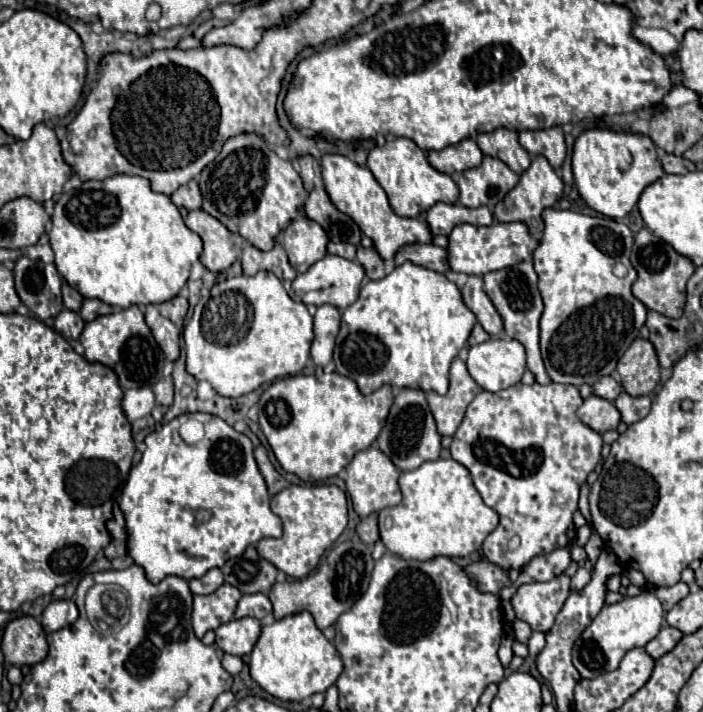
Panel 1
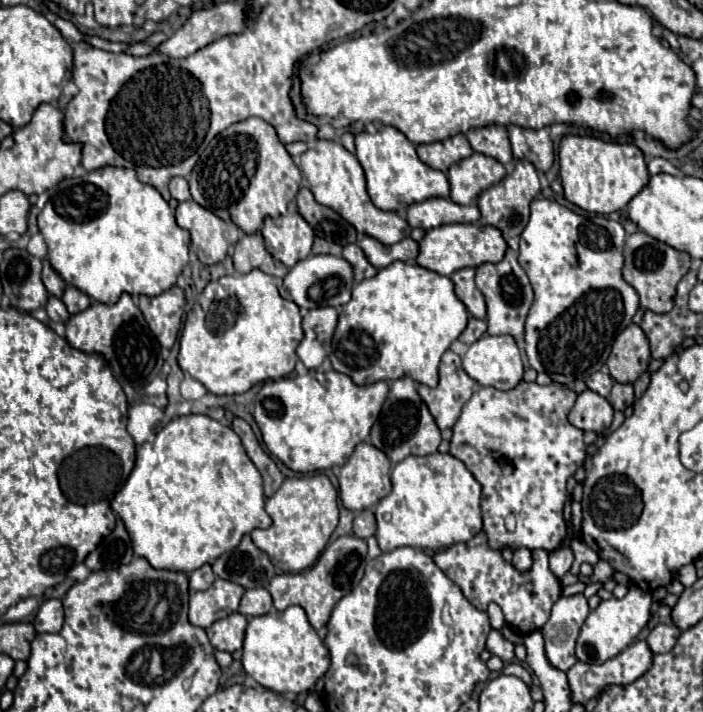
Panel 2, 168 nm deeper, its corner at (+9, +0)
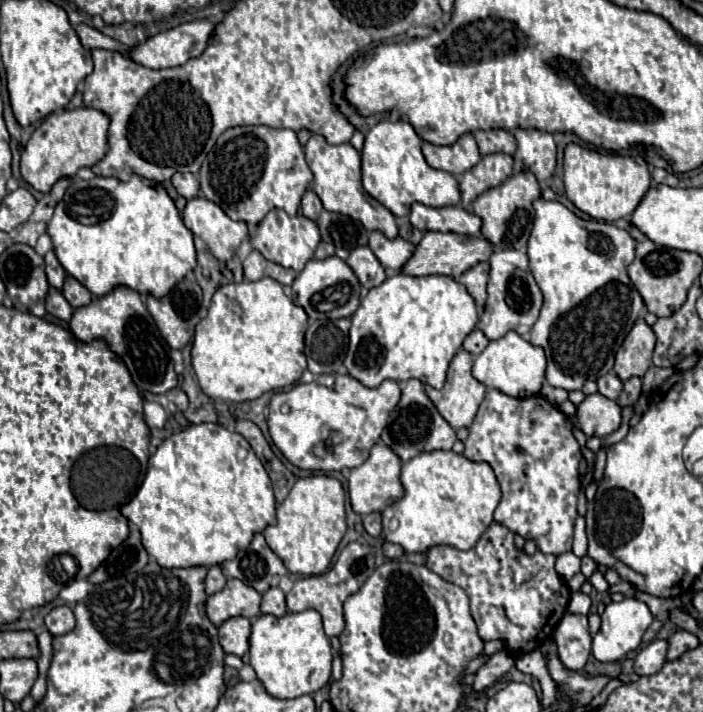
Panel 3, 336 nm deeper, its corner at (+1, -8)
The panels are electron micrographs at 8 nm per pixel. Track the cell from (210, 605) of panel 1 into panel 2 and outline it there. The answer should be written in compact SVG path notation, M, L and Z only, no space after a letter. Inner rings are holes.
M216 580L208 590L192 592L190 612L188 612L190 624L200 628L210 628L216 620L230 616L232 612L238 610L242 594L244 588L240 588L238 584L232 584L232 594L230 594L230 586L222 580Z

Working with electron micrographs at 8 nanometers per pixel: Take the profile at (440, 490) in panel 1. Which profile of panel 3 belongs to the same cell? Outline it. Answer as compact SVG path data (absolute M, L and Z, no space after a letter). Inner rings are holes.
M432 450L420 452L412 460L402 464L402 484L406 496L390 504L382 512L382 530L388 542L400 544L406 552L426 552L436 544L450 544L460 550L468 550L482 536L484 528L492 522L492 514L500 502L500 486L494 476L494 470L488 462L474 462L464 454L452 450Z

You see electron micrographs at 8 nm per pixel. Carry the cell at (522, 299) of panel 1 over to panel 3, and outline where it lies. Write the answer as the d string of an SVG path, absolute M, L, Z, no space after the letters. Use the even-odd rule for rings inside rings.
M496 250L490 256L490 280L488 280L488 300L480 316L478 328L488 340L498 340L508 330L526 336L542 308L542 292L528 268L528 256L522 250Z

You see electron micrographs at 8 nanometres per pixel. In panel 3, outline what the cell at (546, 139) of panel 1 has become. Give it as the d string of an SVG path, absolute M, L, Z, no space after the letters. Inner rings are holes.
M516 128L518 150L514 152L514 171L530 171L540 182L552 176L557 164L557 147L553 135L540 130Z

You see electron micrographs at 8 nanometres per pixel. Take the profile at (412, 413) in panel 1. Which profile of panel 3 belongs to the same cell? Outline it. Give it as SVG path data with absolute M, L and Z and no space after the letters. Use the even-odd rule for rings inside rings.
M408 380L402 388L402 398L398 406L390 414L390 422L382 432L382 442L390 446L400 456L402 462L406 462L420 452L450 450L454 440L456 440L456 434L452 426L440 416L436 406L430 402L430 398L424 392L424 384L420 380Z

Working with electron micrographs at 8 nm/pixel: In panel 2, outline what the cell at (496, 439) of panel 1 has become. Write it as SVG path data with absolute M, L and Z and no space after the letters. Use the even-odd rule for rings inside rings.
M520 382L508 392L496 388L478 388L472 398L464 404L460 418L452 428L450 454L464 462L472 476L482 486L482 516L484 516L484 534L488 536L488 546L492 550L518 548L528 550L546 550L552 552L562 544L566 534L566 524L562 518L566 502L566 482L582 466L586 458L584 432L568 422L568 412L576 402L576 392L566 386L552 382L540 386L536 382ZM514 514L516 526L510 532L506 528L506 518Z

